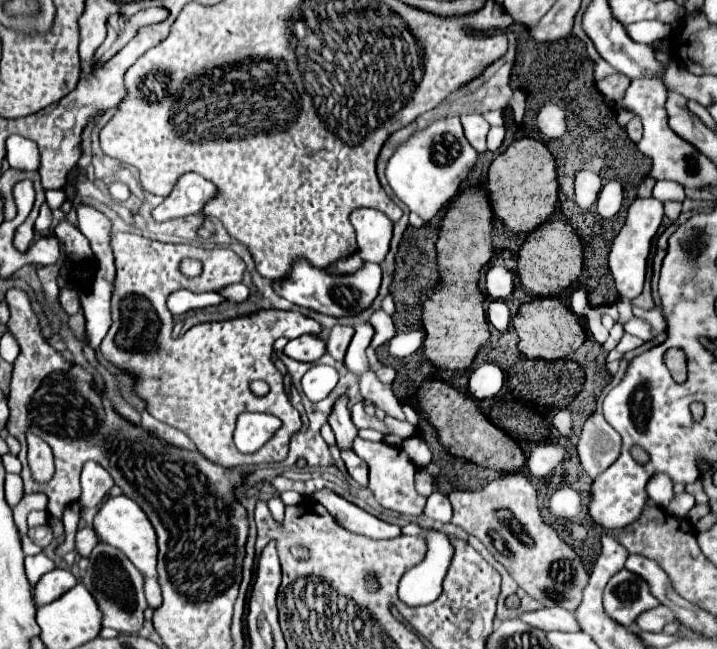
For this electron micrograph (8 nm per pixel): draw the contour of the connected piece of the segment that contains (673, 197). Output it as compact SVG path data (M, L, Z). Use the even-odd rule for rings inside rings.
M657 181L653 189L653 197L663 199L663 201L683 201L685 191L683 191L683 185L675 181Z

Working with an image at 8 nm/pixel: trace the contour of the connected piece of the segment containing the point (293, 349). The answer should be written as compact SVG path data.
M301 335L285 345L285 355L297 361L317 361L325 353L325 341L317 335Z

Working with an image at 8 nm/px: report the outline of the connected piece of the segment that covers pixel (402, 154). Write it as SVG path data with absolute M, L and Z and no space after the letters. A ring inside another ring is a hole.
M451 117L431 123L401 145L401 149L389 159L385 175L393 193L409 207L409 211L429 223L459 193L461 183L471 173L477 159L479 153L465 139L459 117Z

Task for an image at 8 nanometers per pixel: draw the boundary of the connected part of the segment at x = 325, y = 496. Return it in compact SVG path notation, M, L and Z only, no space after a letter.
M331 491L314 493L311 498L323 505L335 517L335 521L351 533L357 533L357 535L363 535L369 539L393 539L393 537L401 535L399 525L385 523Z

